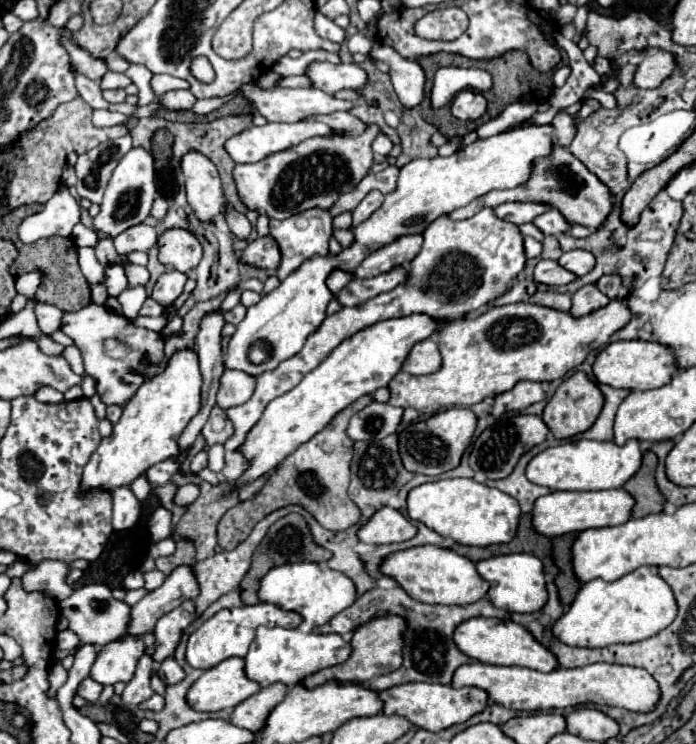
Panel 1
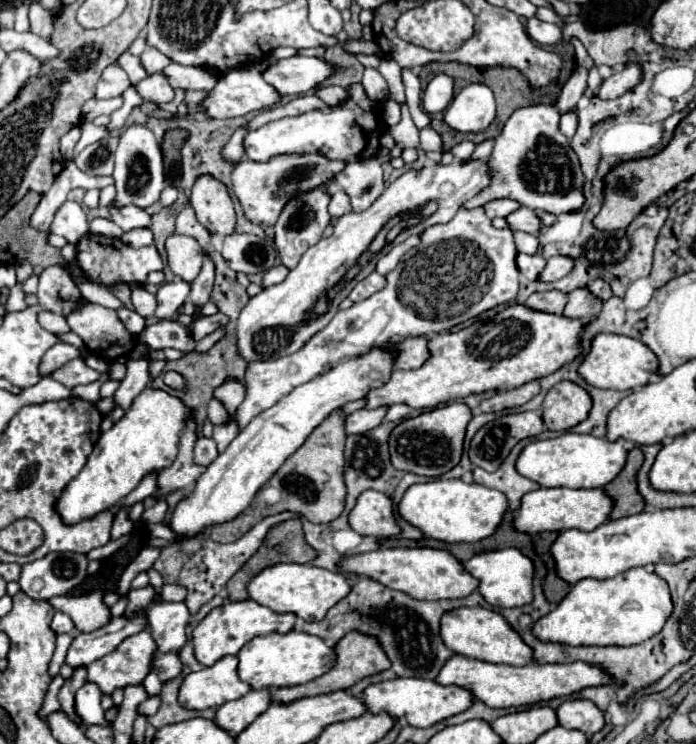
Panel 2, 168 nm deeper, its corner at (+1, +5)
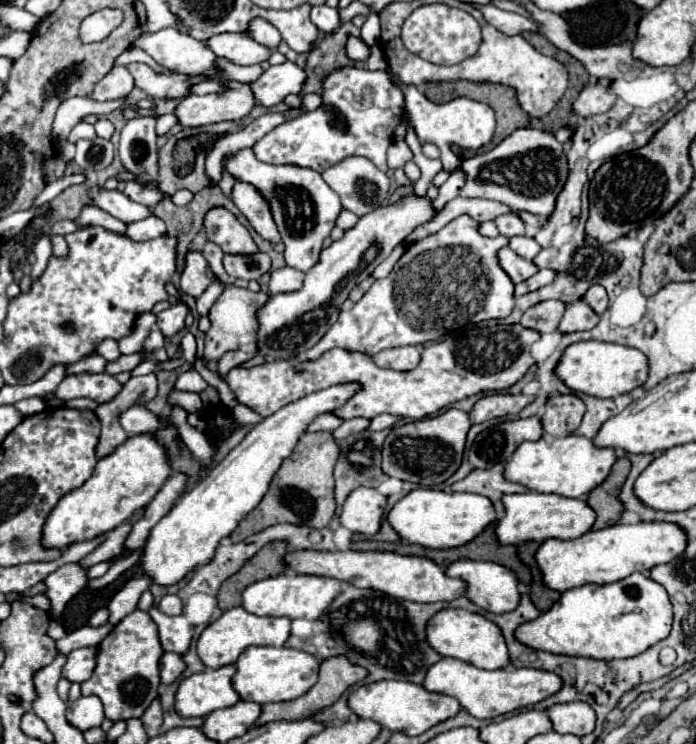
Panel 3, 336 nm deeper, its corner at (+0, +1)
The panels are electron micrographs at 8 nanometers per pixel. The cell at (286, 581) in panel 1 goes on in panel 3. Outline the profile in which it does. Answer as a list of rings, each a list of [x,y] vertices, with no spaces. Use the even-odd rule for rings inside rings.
[[[282,573],[272,579],[256,581],[248,585],[242,593],[242,607],[260,617],[304,617],[304,619],[318,619],[322,611],[340,595],[342,583],[330,577],[316,577],[316,575],[296,575],[296,573]]]

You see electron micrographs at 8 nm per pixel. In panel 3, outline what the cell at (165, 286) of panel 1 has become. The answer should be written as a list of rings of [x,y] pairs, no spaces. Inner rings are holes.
[[[174,303],[170,309],[158,313],[158,327],[164,337],[172,337],[184,329],[184,319],[188,315],[188,307],[184,303]]]

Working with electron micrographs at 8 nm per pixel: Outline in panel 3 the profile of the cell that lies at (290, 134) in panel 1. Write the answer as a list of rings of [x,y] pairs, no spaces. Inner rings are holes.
[[[340,67],[332,71],[322,85],[324,105],[296,119],[284,121],[260,139],[252,149],[254,155],[272,165],[300,165],[318,173],[340,163],[350,155],[368,157],[380,171],[388,171],[386,149],[394,139],[396,127],[402,123],[404,95],[392,81],[390,73],[360,67]]]

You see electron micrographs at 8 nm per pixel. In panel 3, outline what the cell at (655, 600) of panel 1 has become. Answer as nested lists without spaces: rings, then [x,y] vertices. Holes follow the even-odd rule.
[[[632,573],[610,585],[582,585],[564,591],[548,611],[540,613],[534,621],[522,623],[514,631],[514,637],[538,651],[612,661],[644,653],[666,639],[670,627],[672,603],[666,589],[644,573]]]

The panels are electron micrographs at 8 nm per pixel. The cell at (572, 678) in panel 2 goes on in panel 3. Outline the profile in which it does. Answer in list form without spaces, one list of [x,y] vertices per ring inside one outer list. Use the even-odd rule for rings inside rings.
[[[444,657],[428,669],[422,685],[424,685],[424,689],[428,689],[432,693],[444,693],[444,695],[456,697],[460,701],[462,709],[478,719],[494,719],[498,715],[534,705],[546,697],[554,695],[556,691],[560,691],[562,679],[554,673],[538,671],[538,669],[504,667],[504,669],[496,669],[496,671],[484,671],[470,663]]]

